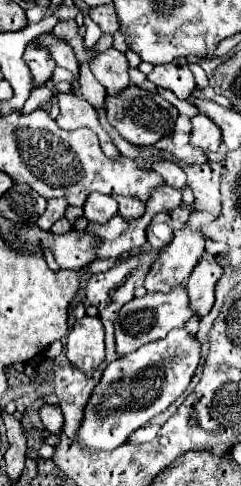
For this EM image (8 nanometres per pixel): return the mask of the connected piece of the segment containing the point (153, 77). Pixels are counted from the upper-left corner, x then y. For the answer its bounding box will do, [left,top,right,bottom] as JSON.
[147,57,195,99]

